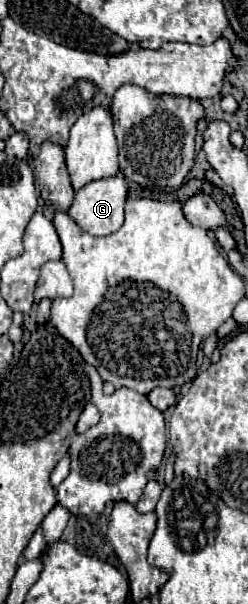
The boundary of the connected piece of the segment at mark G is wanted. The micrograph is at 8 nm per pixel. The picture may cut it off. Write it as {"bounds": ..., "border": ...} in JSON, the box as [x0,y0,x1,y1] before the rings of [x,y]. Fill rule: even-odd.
{"bounds":[69,175,127,237],"border":[[[121,175],[91,181],[75,193],[69,217],[87,233],[105,237],[123,225],[127,183]]]}

